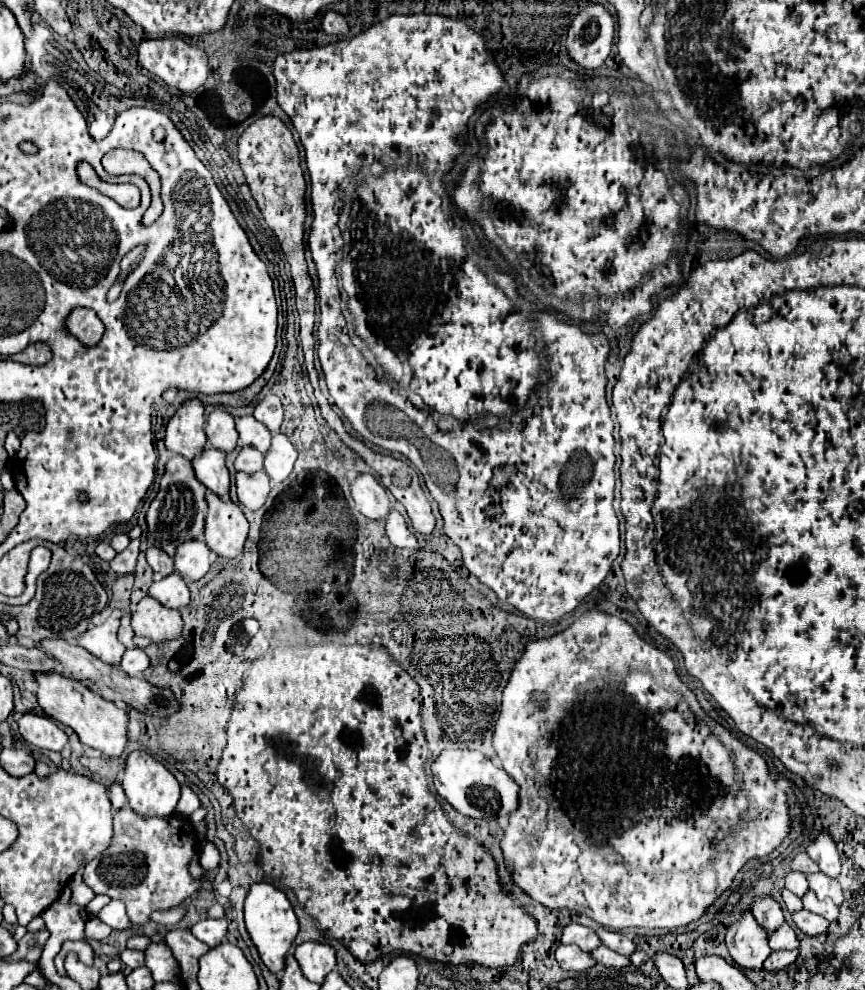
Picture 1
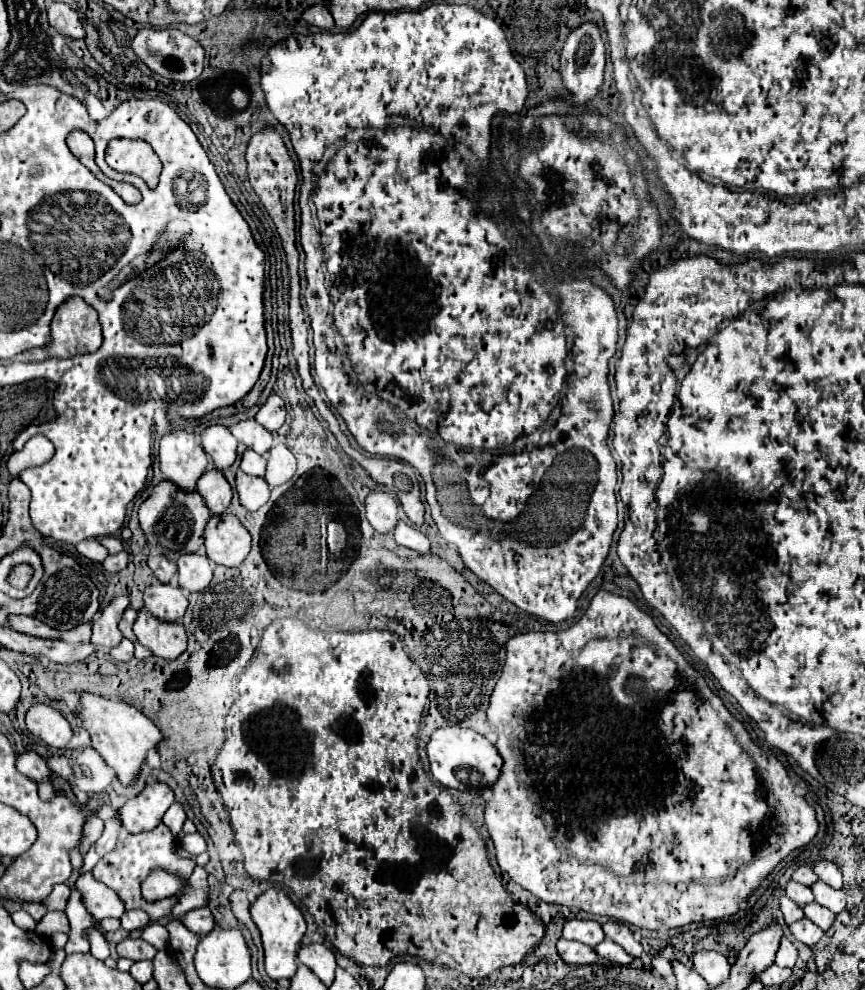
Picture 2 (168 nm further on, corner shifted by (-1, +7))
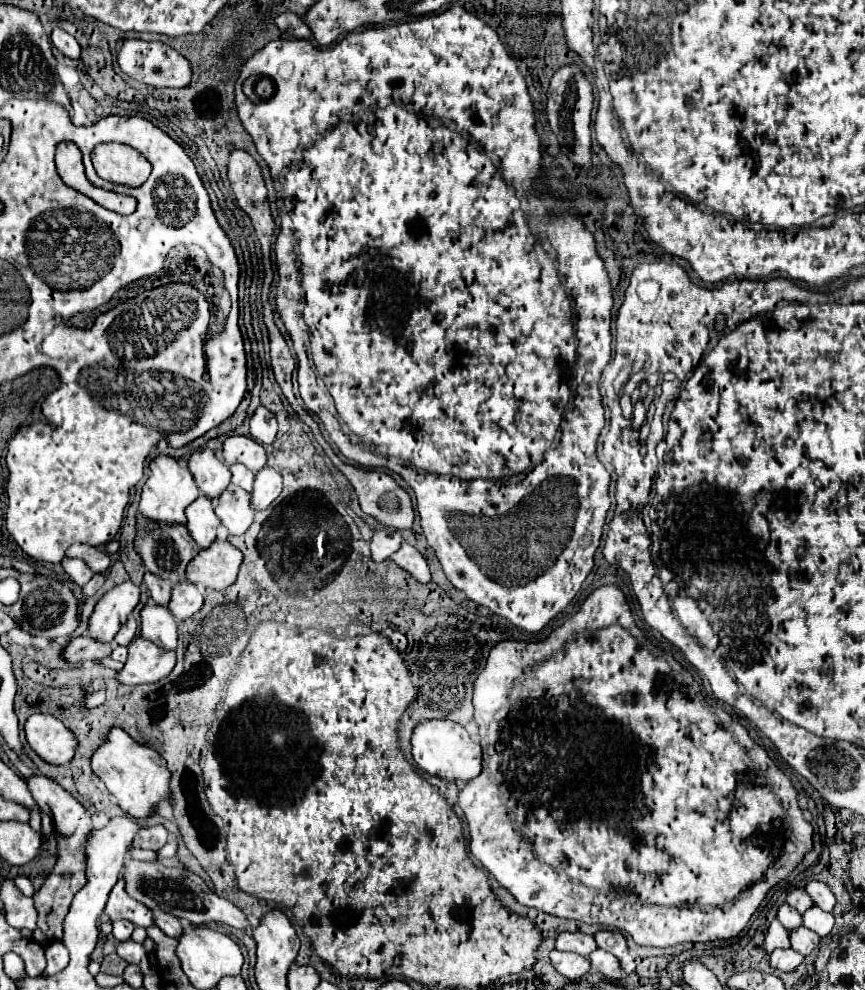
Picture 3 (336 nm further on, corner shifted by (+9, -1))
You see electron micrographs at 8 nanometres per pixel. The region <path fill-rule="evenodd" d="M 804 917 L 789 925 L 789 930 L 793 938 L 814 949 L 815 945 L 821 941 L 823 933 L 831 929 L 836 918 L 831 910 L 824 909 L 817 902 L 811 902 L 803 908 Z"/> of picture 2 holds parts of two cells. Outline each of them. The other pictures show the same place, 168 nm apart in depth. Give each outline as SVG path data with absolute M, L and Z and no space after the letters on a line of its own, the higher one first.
M811 902L810 905L806 905L803 908L804 918L807 918L807 921L813 922L820 930L827 932L831 929L833 921L836 918L831 910L824 909L824 906L820 906L817 902Z
M804 917L795 923L791 923L789 930L791 930L790 932L795 940L802 942L802 944L812 949L821 941L824 933L813 922L807 921L807 918Z

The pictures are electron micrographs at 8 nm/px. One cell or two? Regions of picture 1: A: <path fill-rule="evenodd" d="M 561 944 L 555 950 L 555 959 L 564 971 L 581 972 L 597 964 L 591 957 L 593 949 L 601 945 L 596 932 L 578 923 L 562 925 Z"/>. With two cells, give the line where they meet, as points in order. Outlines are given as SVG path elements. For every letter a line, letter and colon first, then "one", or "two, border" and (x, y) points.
A: two, border (561, 944), (573, 943), (590, 953)

